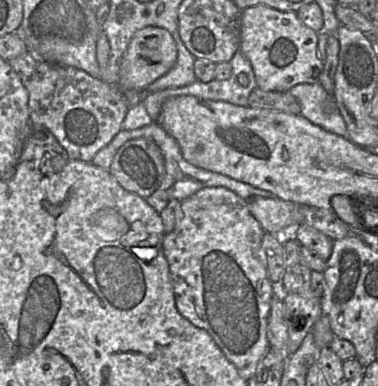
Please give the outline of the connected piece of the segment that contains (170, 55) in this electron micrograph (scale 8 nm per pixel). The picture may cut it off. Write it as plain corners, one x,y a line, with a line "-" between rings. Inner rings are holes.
157,26
143,27
134,33
121,59
118,86
121,89
143,90
166,74
176,60
177,46
170,32

